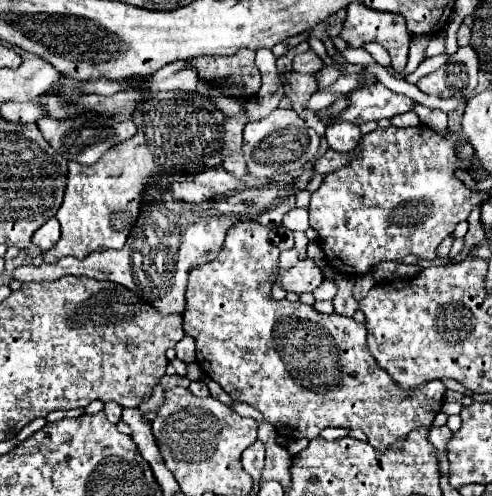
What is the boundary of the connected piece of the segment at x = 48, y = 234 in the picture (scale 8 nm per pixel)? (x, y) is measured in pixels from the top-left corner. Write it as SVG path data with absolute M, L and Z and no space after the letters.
M49 218L35 234L33 234L33 244L39 246L43 252L47 252L49 248L53 248L59 240L61 232L59 232L59 222L57 218Z

